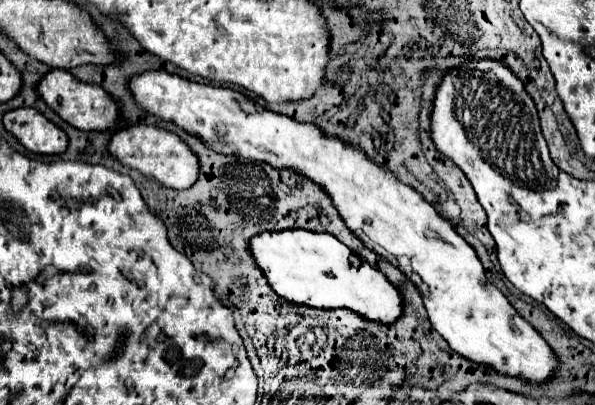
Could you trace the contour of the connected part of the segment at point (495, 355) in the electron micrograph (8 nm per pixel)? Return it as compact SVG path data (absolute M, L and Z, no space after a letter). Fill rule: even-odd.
M164 69L132 75L126 87L144 113L172 121L186 133L200 137L216 153L266 161L276 169L288 167L324 187L352 233L418 287L432 327L456 353L474 363L490 365L500 373L526 377L532 383L542 383L552 375L556 367L552 349L514 311L502 291L486 283L476 251L430 203L392 173L368 161L360 149L348 147L340 139L324 137L314 125L268 111L240 91L194 83Z

